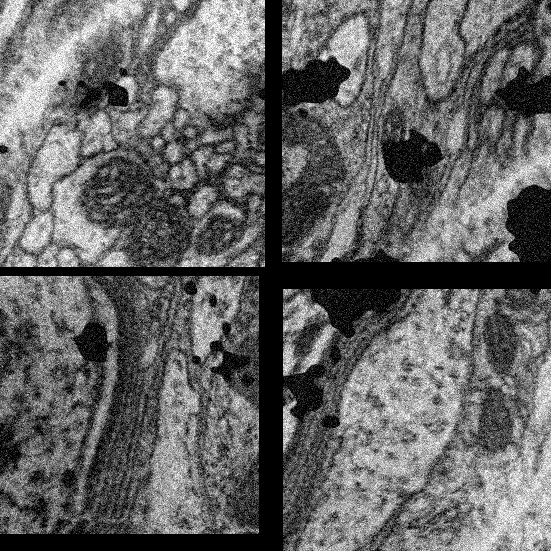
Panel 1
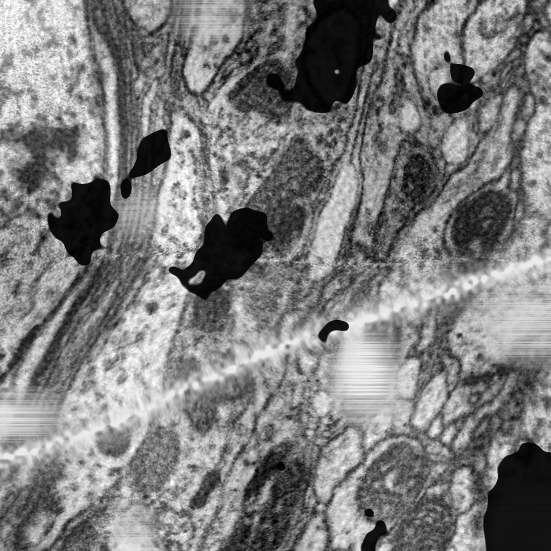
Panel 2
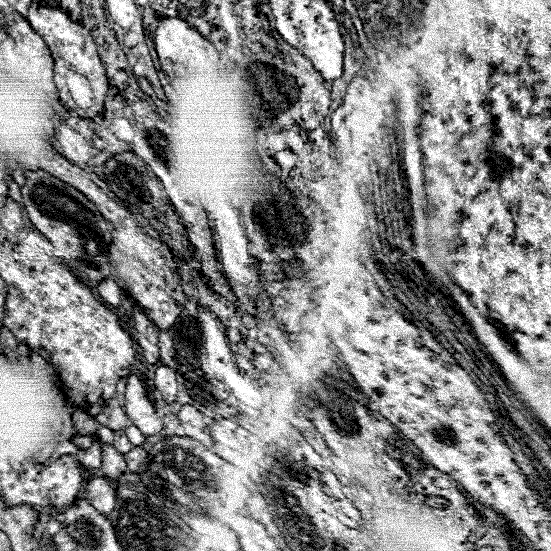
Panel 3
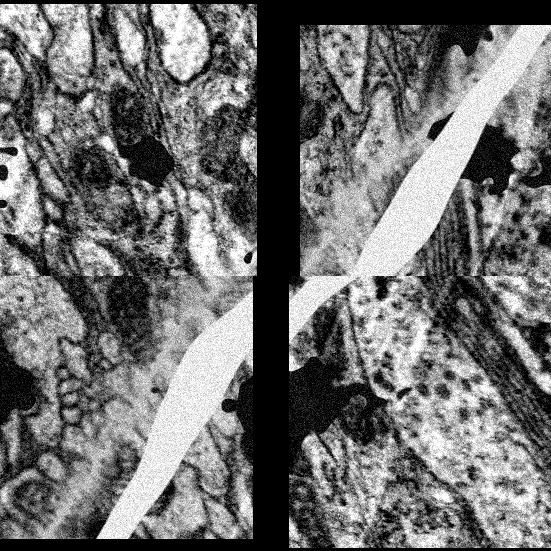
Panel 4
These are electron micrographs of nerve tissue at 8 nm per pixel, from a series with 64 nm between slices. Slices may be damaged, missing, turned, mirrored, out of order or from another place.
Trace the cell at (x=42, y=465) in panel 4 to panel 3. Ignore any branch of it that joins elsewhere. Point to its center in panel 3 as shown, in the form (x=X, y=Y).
(x=101, y=497)

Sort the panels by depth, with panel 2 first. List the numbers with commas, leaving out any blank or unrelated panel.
2, 3, 1, 4

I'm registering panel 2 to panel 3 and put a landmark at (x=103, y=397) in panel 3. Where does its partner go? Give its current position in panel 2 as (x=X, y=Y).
(x=473, y=375)

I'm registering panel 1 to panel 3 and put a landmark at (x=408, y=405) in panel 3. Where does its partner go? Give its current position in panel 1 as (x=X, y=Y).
(x=418, y=419)

